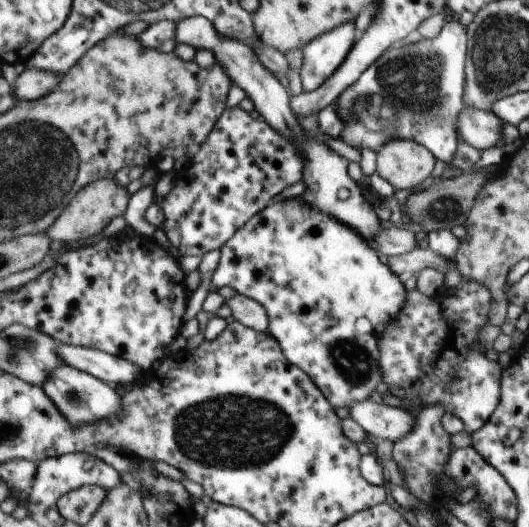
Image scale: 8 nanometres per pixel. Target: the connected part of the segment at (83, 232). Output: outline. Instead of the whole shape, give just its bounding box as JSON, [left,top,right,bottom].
[48,179,130,245]

